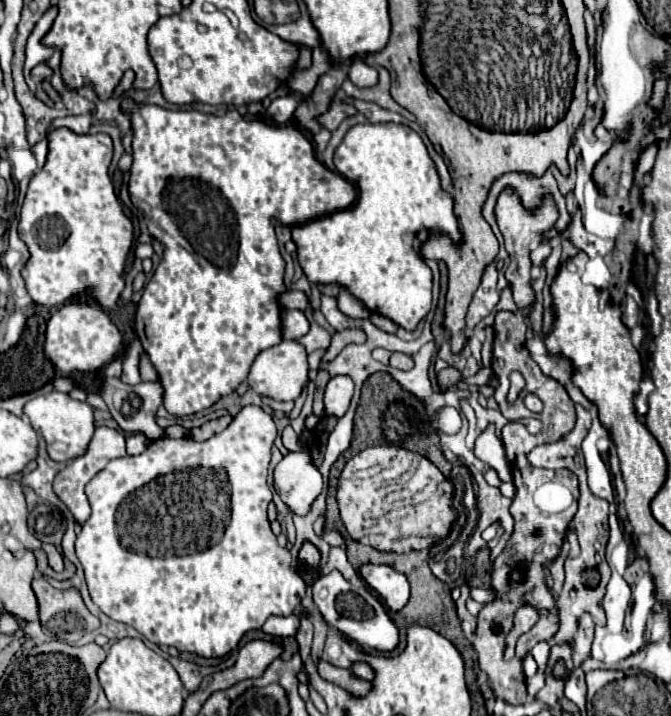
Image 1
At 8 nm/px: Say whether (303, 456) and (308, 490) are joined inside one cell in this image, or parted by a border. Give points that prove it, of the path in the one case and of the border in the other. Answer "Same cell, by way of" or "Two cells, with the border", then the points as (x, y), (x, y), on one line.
Same cell, by way of (304, 481)

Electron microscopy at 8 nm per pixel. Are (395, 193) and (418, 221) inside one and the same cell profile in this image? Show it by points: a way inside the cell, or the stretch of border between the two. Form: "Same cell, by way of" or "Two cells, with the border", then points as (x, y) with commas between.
Same cell, by way of (404, 204)

